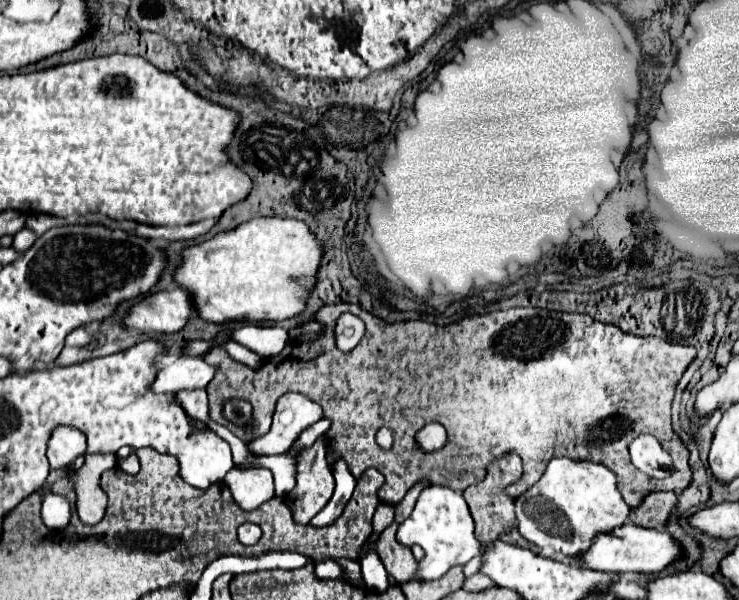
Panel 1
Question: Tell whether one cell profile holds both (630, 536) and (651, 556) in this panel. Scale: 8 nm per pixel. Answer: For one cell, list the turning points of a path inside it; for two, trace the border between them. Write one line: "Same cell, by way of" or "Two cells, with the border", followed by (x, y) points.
Same cell, by way of (644, 542)

